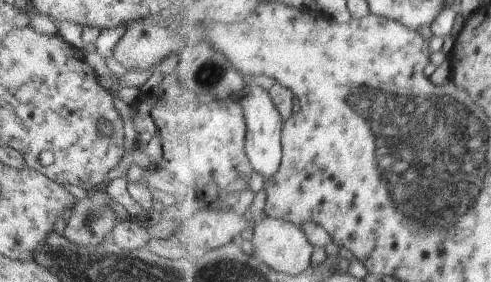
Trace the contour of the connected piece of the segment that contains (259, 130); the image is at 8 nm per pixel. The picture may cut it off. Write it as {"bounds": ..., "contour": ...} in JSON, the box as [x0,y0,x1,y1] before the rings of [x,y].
{"bounds":[239,85,285,180],"contour":[[[247,85],[239,94],[246,118],[246,151],[255,171],[263,173],[266,180],[279,169],[283,158],[282,137],[285,120],[273,102],[269,90],[259,86]]]}

